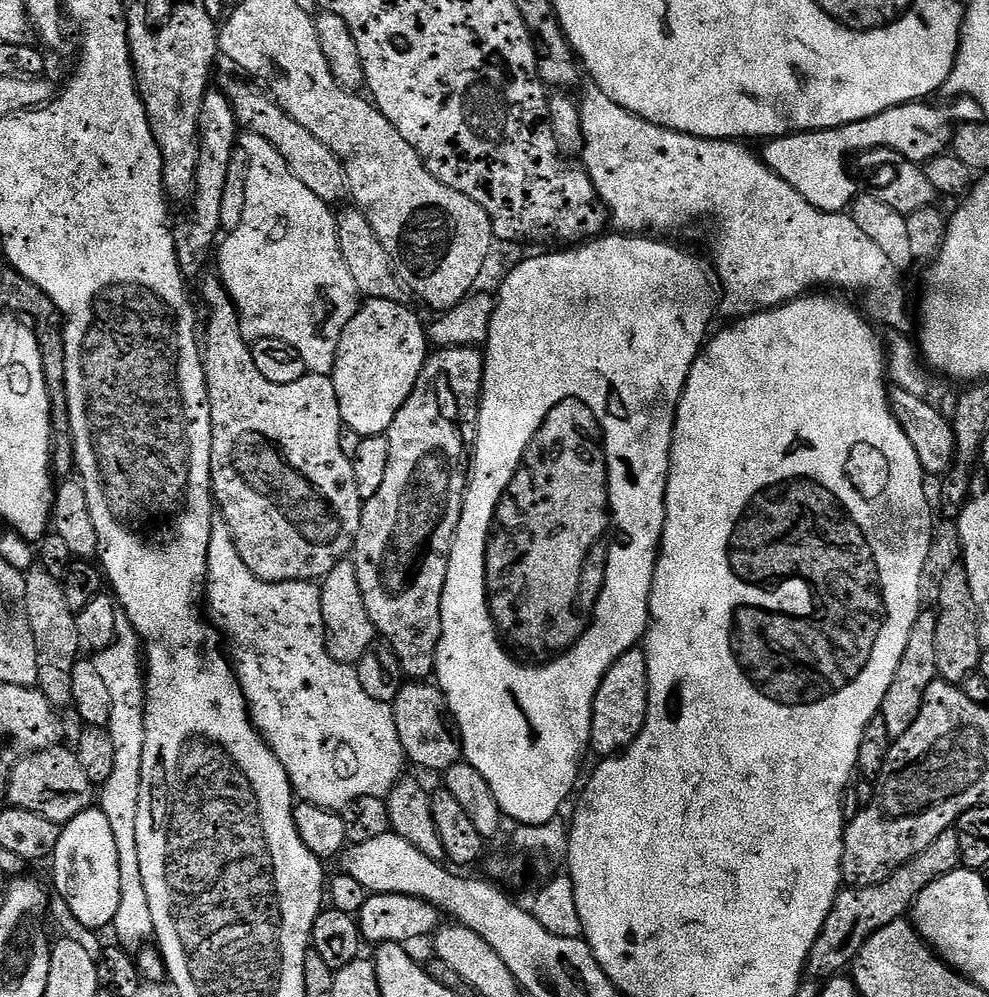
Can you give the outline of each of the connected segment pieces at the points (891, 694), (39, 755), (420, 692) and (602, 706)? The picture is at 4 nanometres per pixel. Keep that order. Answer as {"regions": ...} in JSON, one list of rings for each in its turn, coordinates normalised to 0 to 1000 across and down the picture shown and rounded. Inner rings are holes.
{"regions":[[[[932,612],[924,624],[924,632],[920,632],[920,644],[916,644],[916,652],[912,656],[912,664],[904,676],[904,684],[900,684],[900,692],[896,692],[896,700],[892,704],[888,718],[896,728],[899,739],[905,740],[916,736],[920,728],[924,728],[924,720],[932,712],[932,704],[936,700],[936,692],[940,684],[948,680],[946,672],[946,633],[948,624],[942,612]]],[[[65,749],[48,750],[44,754],[35,754],[33,758],[21,762],[10,783],[13,791],[25,790],[36,801],[24,802],[23,810],[34,816],[42,816],[51,820],[51,824],[62,828],[94,809],[99,798],[98,787],[94,786],[91,776],[87,776],[76,753],[72,749]]],[[[413,684],[407,687],[398,703],[400,727],[406,740],[408,754],[425,770],[448,776],[460,766],[466,765],[469,747],[459,725],[457,710],[449,699],[449,693],[437,684]]],[[[644,648],[625,659],[605,690],[599,713],[598,753],[603,753],[604,759],[618,760],[635,751],[645,736],[649,736],[649,728],[653,728],[656,704],[655,655],[650,649]]]]}

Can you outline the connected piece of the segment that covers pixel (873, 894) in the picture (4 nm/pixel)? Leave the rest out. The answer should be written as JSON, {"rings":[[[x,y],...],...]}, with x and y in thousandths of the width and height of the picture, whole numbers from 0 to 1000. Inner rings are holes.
{"rings":[[[962,829],[944,845],[940,845],[940,849],[932,853],[932,857],[928,857],[904,877],[900,877],[900,881],[875,891],[854,890],[845,899],[843,909],[833,926],[833,932],[827,937],[821,956],[817,958],[816,978],[833,979],[832,981],[850,978],[854,974],[853,970],[856,967],[858,970],[865,964],[872,949],[889,931],[900,929],[900,925],[905,923],[915,922],[921,916],[928,897],[932,897],[932,893],[940,889],[940,885],[961,877],[972,870],[972,867],[971,836],[966,829]]]}

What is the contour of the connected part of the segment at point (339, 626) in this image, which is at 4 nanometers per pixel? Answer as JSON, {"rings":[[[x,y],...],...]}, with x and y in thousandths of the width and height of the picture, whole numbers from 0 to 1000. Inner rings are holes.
{"rings":[[[356,564],[338,568],[338,572],[326,583],[328,600],[328,625],[332,631],[332,649],[336,658],[347,666],[363,667],[363,662],[377,653],[376,645],[382,642],[380,624],[372,613],[369,591]]]}

